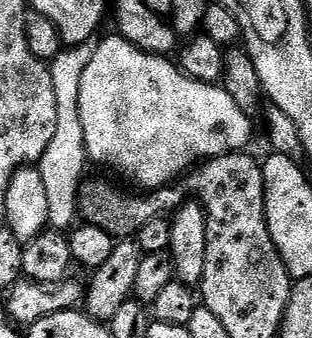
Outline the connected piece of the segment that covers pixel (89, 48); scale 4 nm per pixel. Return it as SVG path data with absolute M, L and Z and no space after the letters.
M89 40L77 46L61 49L60 53L50 62L58 116L54 128L54 140L50 140L46 152L41 156L38 169L42 176L42 184L46 186L48 225L56 232L67 231L78 218L78 195L82 179L85 177L85 175L83 176L84 166L86 167L84 137L82 136L80 109L78 108L78 92L82 84L82 72L86 68L86 64L90 64L95 51L96 42Z

